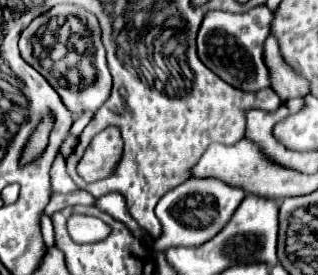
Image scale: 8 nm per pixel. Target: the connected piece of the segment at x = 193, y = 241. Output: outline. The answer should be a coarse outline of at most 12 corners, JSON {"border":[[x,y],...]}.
{"border":[[189,178],[155,214],[153,248],[217,236],[245,194],[217,178]]}

